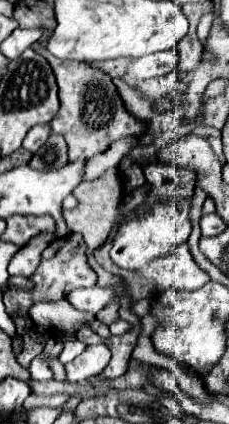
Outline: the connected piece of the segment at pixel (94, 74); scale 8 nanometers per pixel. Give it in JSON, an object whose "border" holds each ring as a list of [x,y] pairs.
{"border":[[[47,39],[35,41],[31,47],[33,47],[33,51],[39,51],[49,61],[49,65],[57,77],[61,107],[49,125],[51,125],[51,131],[65,137],[65,141],[69,145],[69,161],[73,161],[81,155],[85,155],[89,159],[97,153],[107,151],[109,145],[115,143],[117,139],[123,139],[129,135],[139,135],[139,133],[147,131],[149,125],[139,121],[125,109],[125,103],[123,103],[117,87],[113,85],[113,79],[107,73],[103,73],[101,69],[97,69],[85,61],[63,61],[63,59],[53,57],[47,51]]]}

